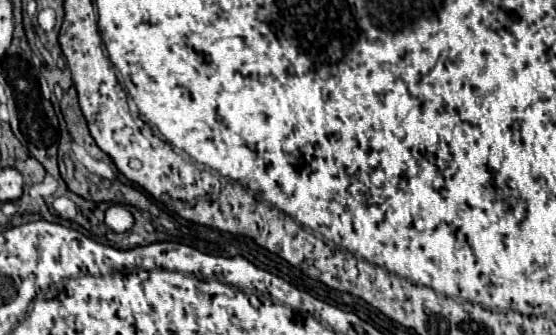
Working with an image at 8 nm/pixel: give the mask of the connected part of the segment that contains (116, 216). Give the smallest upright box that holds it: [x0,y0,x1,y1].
[105,206,133,232]

